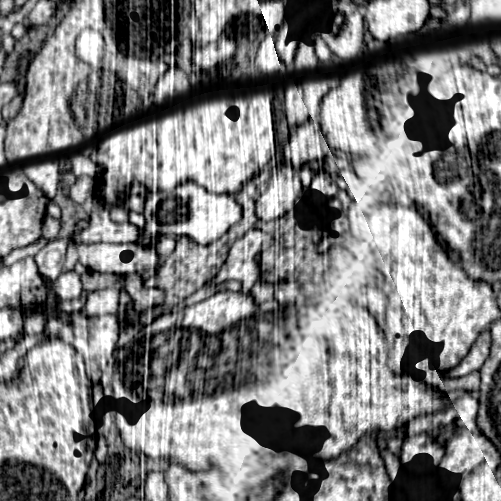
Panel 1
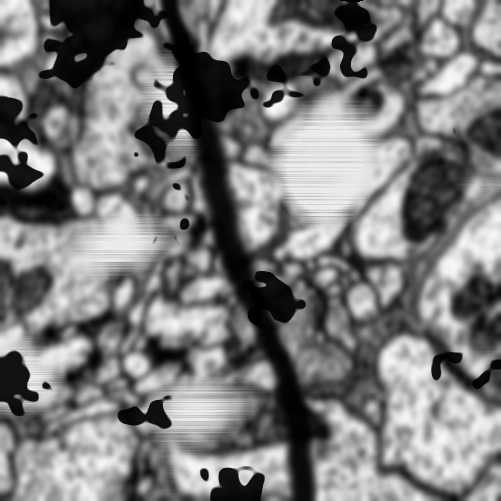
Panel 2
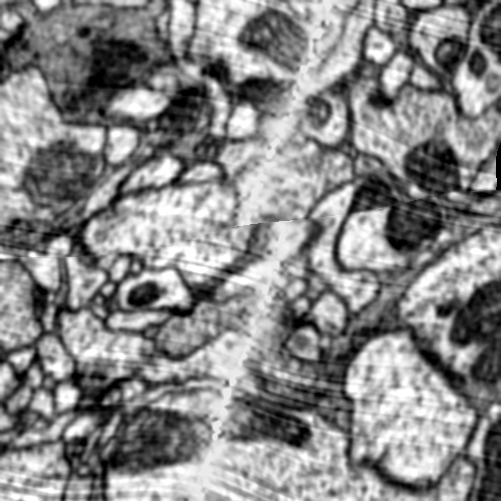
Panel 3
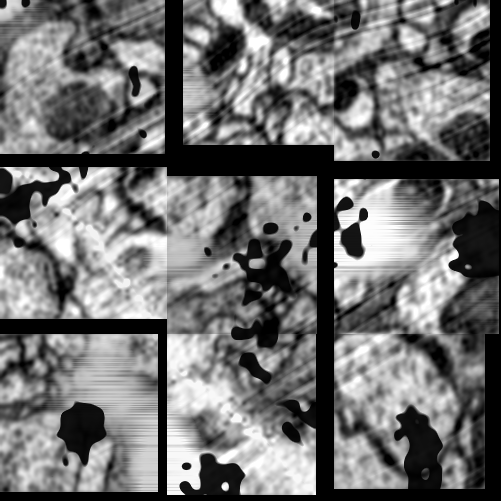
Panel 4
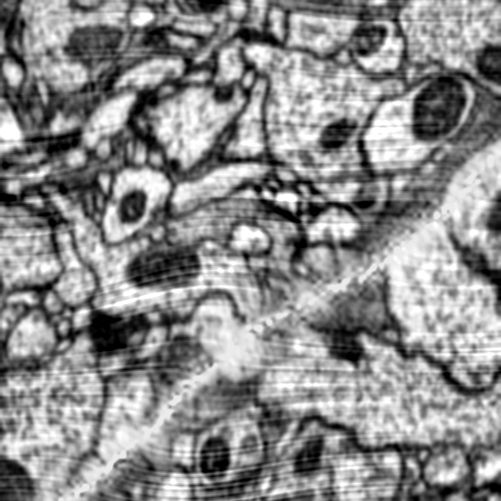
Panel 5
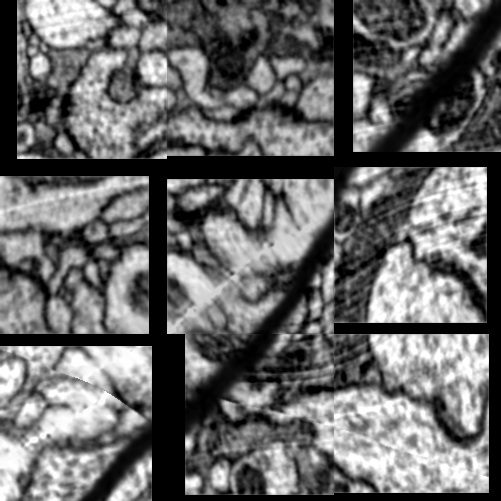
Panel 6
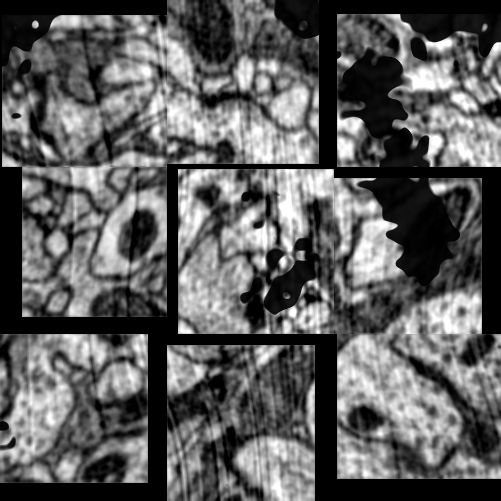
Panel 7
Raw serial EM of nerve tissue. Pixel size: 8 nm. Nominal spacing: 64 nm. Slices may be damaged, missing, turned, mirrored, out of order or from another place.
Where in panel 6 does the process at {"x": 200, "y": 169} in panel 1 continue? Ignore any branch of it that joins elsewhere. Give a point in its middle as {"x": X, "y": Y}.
{"x": 227, "y": 239}

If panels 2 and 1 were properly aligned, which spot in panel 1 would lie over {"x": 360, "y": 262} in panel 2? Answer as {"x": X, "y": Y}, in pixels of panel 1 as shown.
{"x": 336, "y": 145}

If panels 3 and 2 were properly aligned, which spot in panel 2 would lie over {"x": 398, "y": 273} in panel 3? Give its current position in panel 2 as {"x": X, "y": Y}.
{"x": 420, "y": 256}

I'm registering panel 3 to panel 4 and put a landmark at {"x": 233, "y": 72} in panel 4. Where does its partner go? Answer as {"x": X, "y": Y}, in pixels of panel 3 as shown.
{"x": 193, "y": 124}

